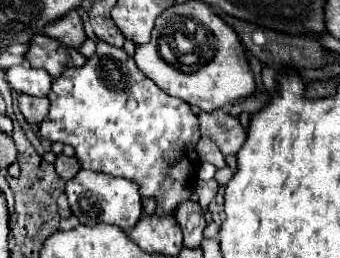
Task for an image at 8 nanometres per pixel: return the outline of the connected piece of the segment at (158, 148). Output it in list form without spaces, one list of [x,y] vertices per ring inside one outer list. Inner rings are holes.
[[[102,40],[96,42],[96,50],[90,58],[86,58],[84,66],[64,66],[60,78],[52,80],[52,88],[48,94],[50,112],[40,124],[40,136],[50,142],[70,144],[76,150],[76,158],[82,168],[104,172],[110,176],[122,176],[138,184],[142,196],[156,200],[156,214],[172,216],[176,208],[190,200],[192,196],[192,172],[196,172],[196,146],[200,140],[200,124],[198,116],[192,112],[188,102],[180,102],[180,98],[172,98],[164,90],[160,90],[148,76],[140,72],[134,58],[126,54],[124,48],[116,48]],[[104,72],[118,72],[118,82],[124,80],[126,88],[118,90],[118,86],[108,84]]]

